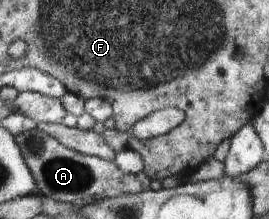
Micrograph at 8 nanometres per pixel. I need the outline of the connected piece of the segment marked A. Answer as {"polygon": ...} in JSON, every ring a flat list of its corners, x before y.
{"polygon":[[41,129,17,135,17,144,32,170,41,194,60,203,78,203,85,199,104,194,139,194,149,187,154,187,145,171,132,175,123,172,114,161,108,161,93,155,84,155,62,145,56,138]]}

